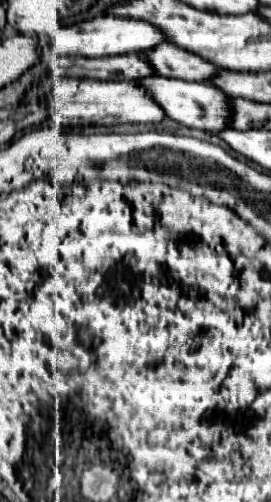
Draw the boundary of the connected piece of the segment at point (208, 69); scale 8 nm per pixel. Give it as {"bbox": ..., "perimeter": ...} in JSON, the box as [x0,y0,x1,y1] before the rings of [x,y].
{"bbox":[142,42,218,82],"perimeter":[[[168,42],[158,44],[150,50],[142,52],[154,72],[158,76],[166,78],[180,78],[188,82],[206,82],[216,74],[218,68],[214,68],[210,62],[204,62],[196,54],[188,54],[186,50],[180,50],[178,46],[172,46]]]}

